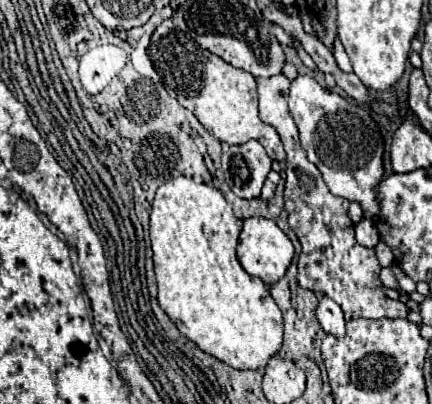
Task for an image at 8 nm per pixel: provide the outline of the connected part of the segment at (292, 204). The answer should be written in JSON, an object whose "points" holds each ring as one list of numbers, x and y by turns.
{"points":[[284,74,270,78,256,78,258,82,258,112,264,124,270,124,286,150,286,188,284,202,288,212,288,224,296,232,302,252,298,260,298,282,300,286,318,294,332,296,342,310,346,320,354,318,406,318,408,308,398,300,390,300,382,292,378,278,380,264,374,250,364,248,354,238,354,222,348,218,348,200,330,194,322,180,320,170,308,160,300,146,298,128,288,112,288,88,290,80]]}

